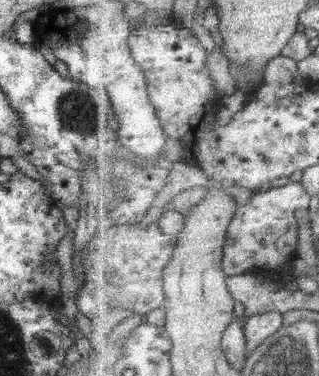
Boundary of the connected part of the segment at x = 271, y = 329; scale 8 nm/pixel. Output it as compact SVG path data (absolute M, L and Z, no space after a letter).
M272 311L264 314L255 314L246 318L245 329L248 337L249 352L255 351L266 340L282 330L284 314Z

